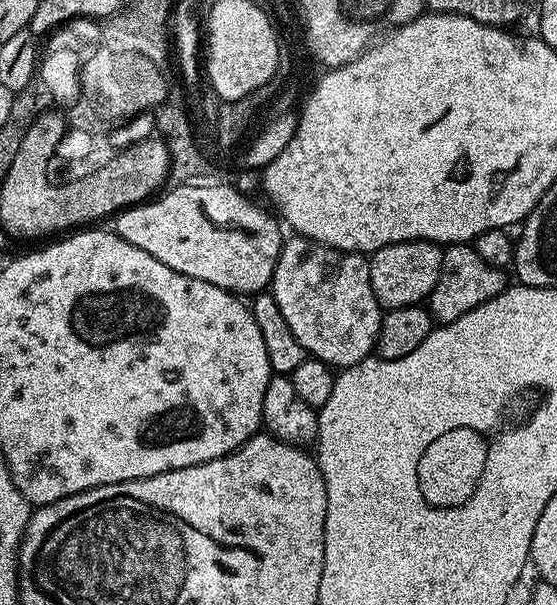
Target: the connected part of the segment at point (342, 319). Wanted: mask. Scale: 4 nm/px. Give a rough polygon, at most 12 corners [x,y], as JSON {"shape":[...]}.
{"shape":[[294,235],[269,292],[309,356],[375,352],[369,260]]}

